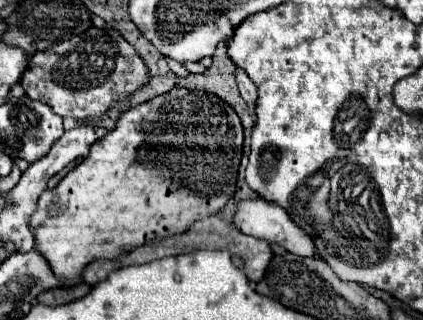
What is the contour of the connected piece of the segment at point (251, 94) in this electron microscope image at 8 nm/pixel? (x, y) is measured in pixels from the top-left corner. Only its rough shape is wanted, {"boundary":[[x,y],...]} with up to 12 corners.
{"boundary":[[239,67],[235,81],[241,97],[247,103],[255,103],[257,87]]}

